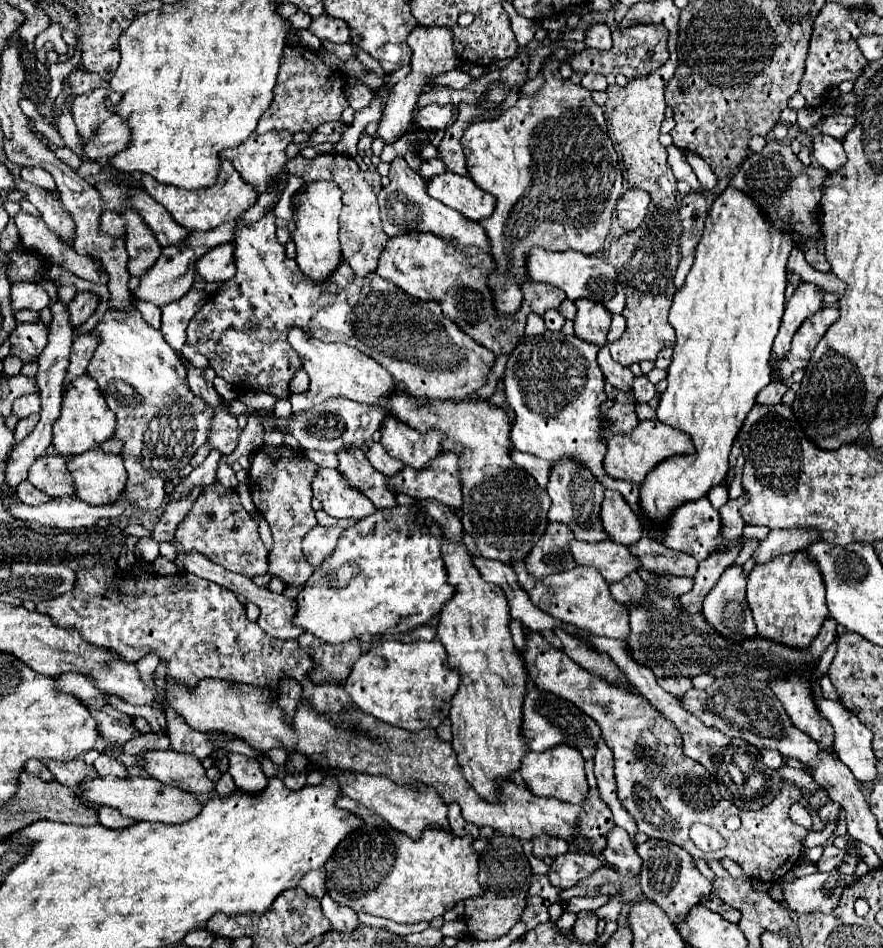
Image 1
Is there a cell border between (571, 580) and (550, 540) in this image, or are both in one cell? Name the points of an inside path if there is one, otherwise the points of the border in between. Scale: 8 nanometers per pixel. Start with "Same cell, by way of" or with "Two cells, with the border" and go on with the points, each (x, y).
Two cells, with the border (524, 560), (529, 575), (536, 577), (538, 580), (544, 579), (549, 575), (570, 571), (577, 566)

